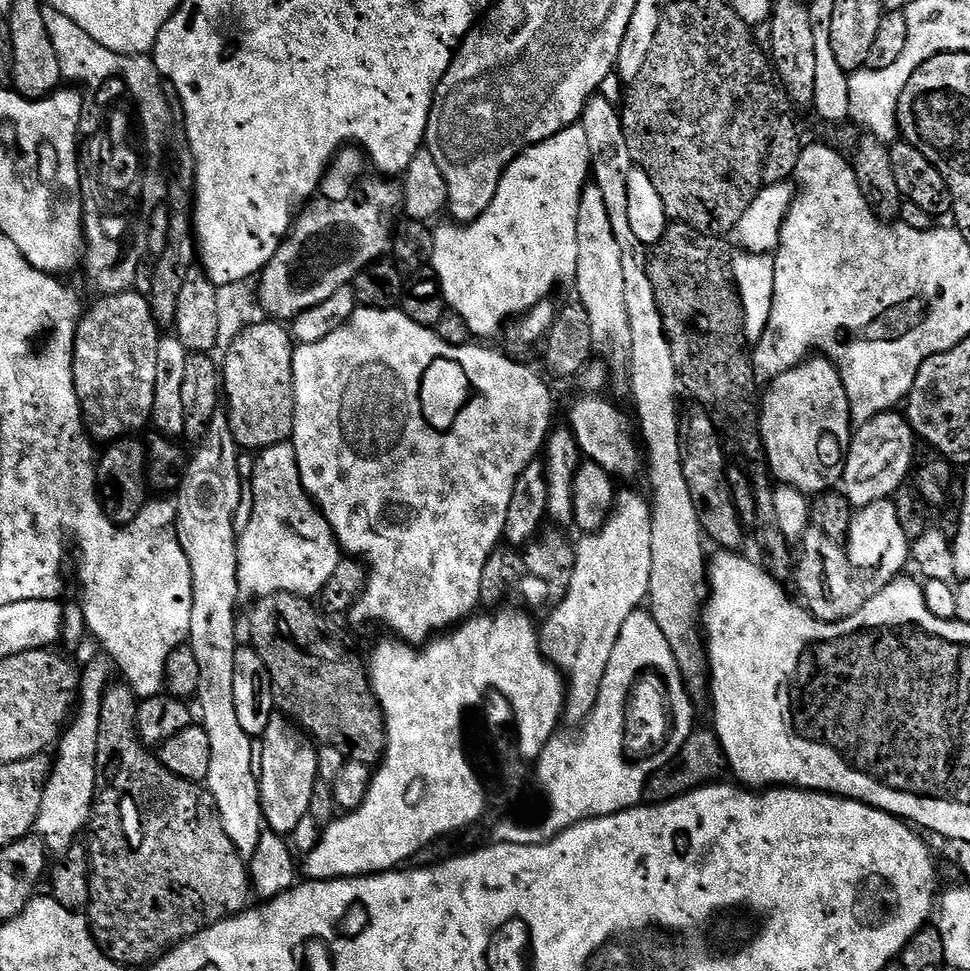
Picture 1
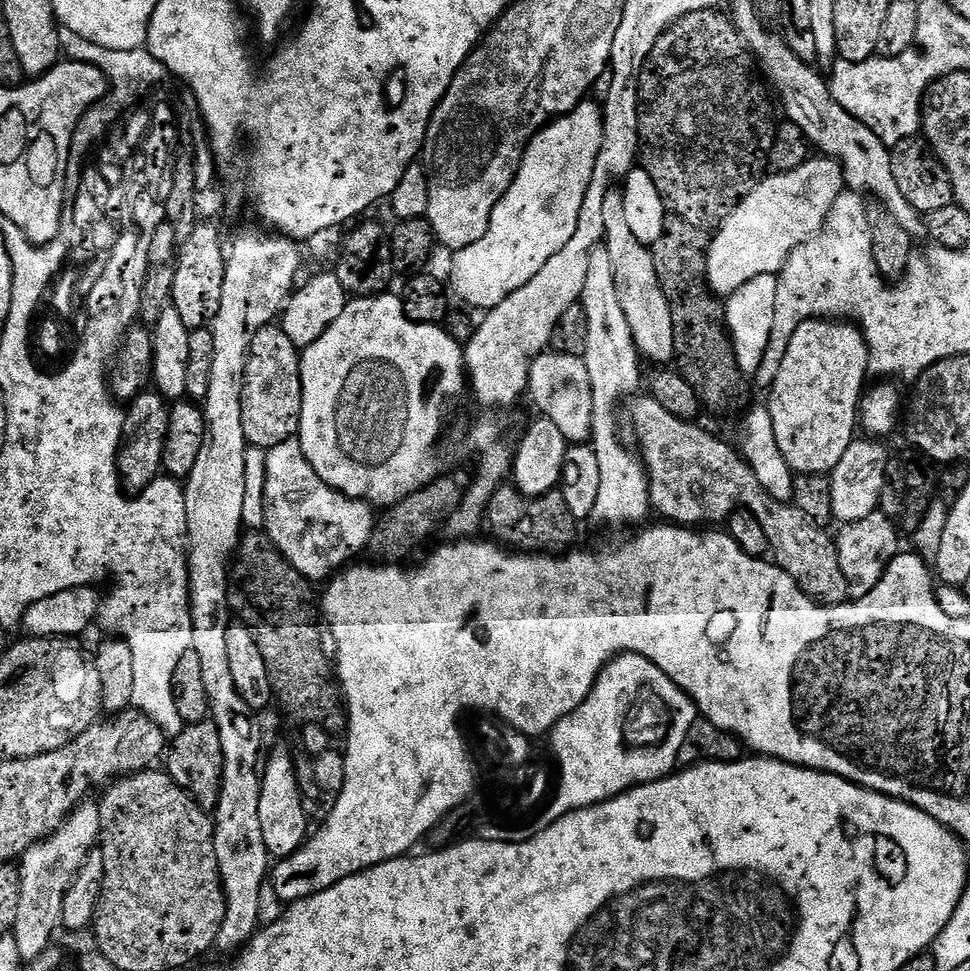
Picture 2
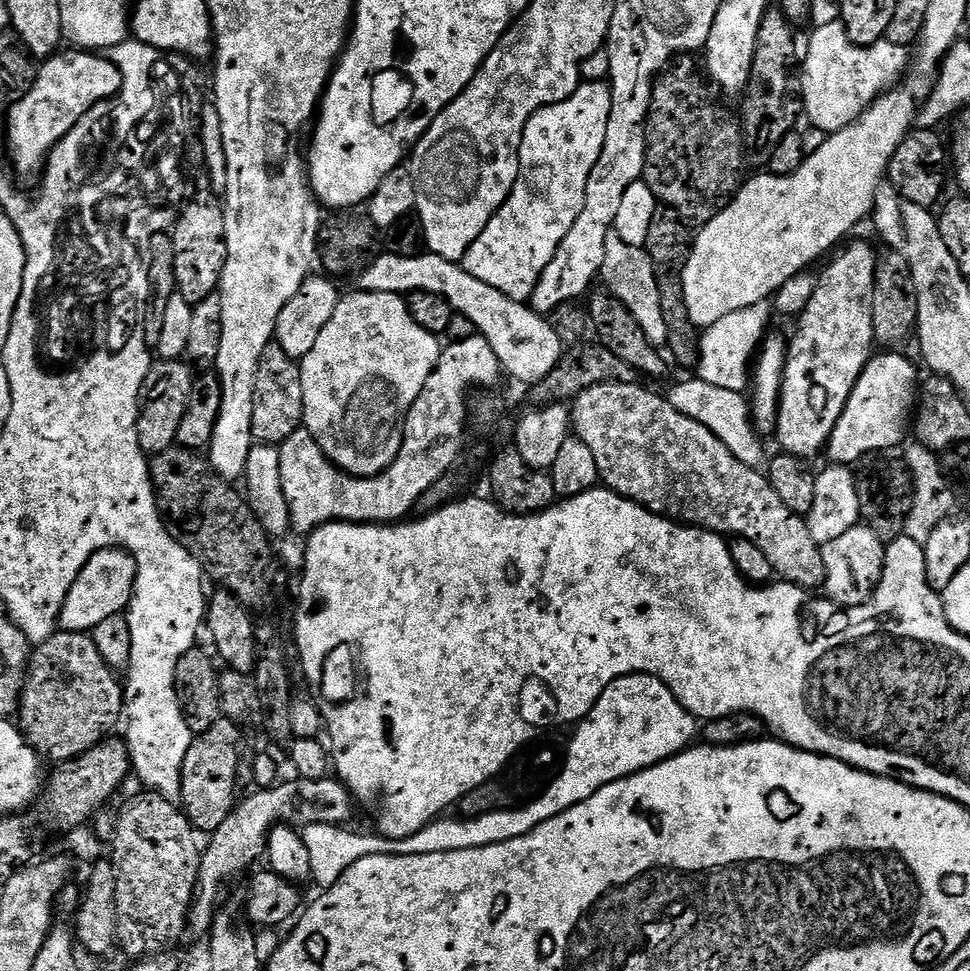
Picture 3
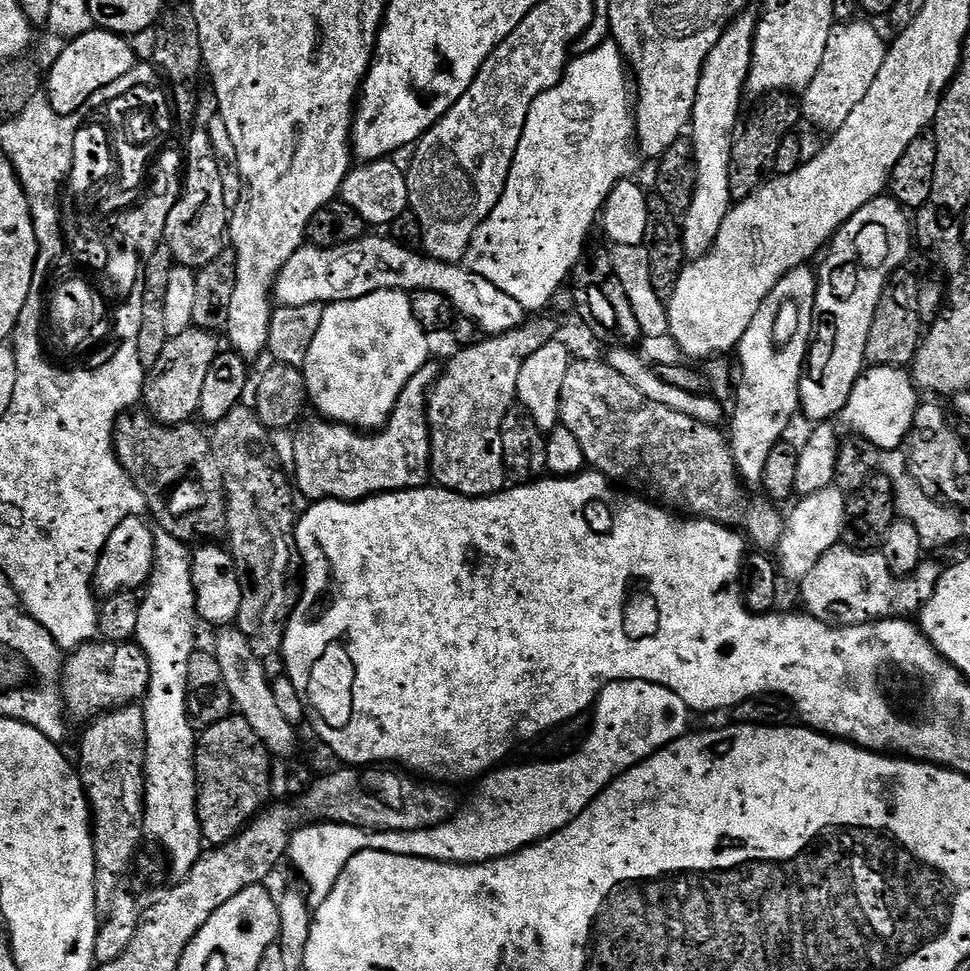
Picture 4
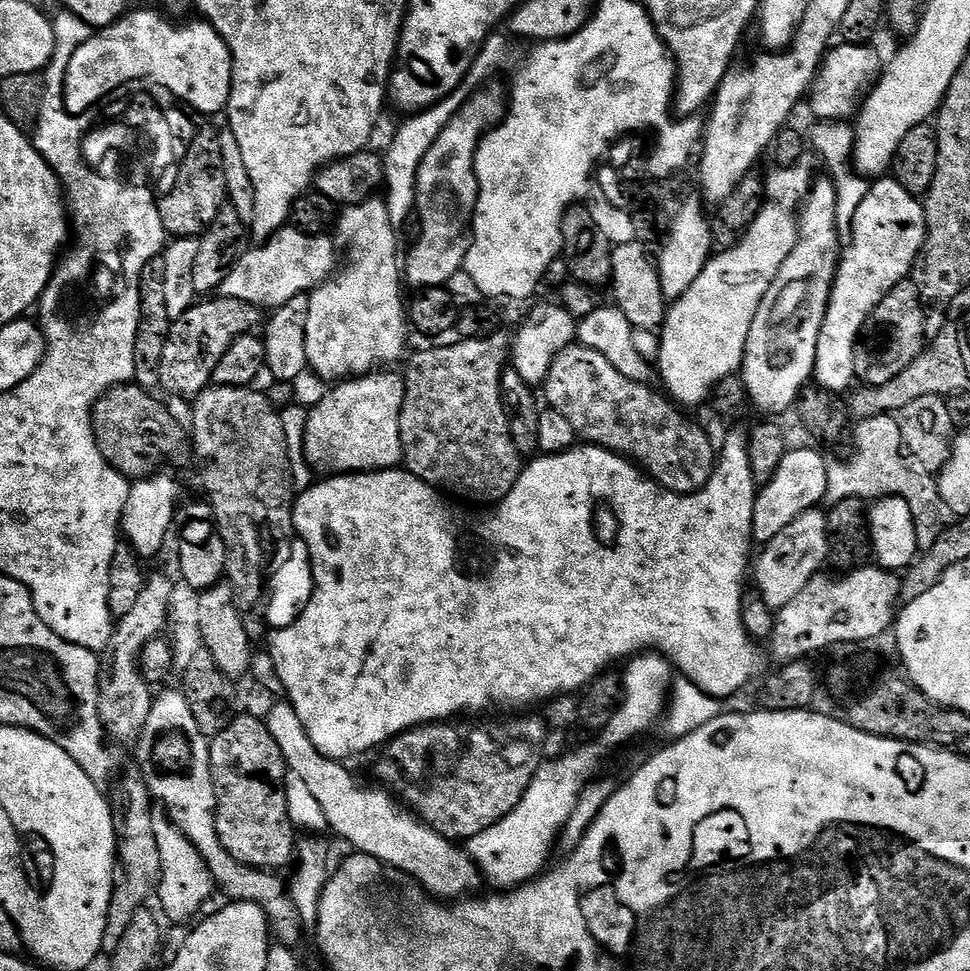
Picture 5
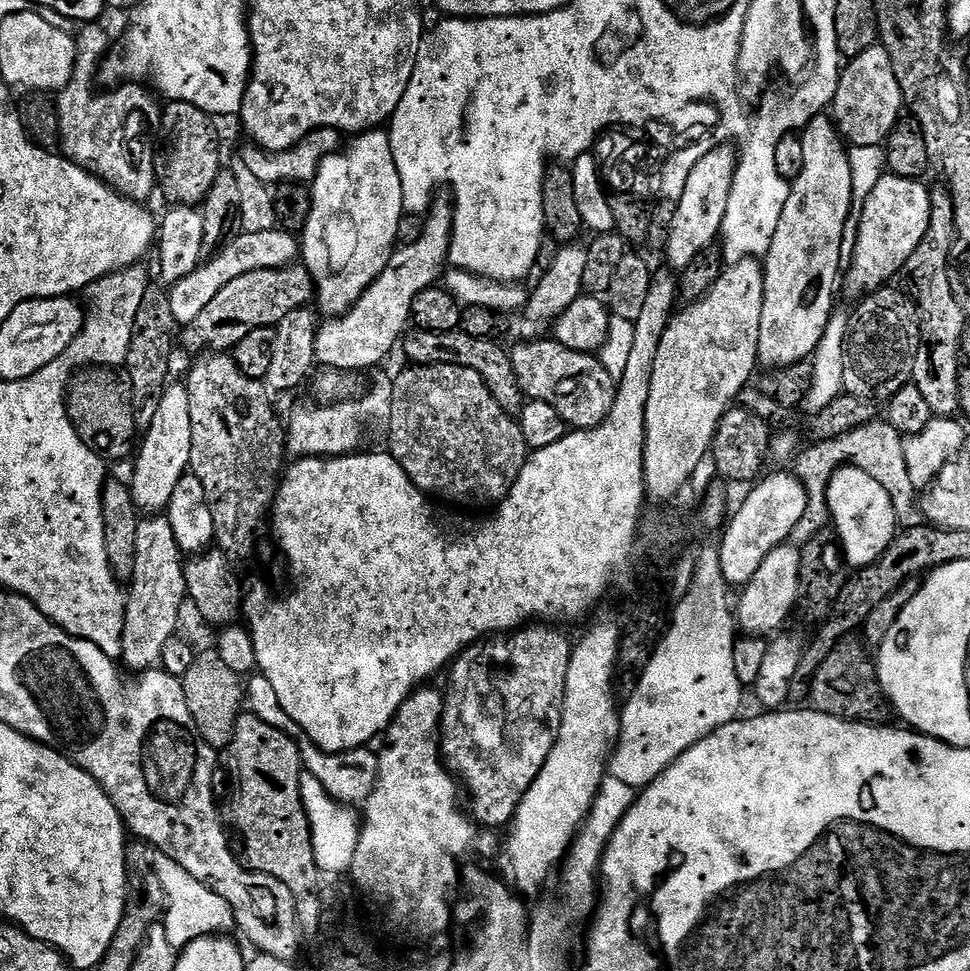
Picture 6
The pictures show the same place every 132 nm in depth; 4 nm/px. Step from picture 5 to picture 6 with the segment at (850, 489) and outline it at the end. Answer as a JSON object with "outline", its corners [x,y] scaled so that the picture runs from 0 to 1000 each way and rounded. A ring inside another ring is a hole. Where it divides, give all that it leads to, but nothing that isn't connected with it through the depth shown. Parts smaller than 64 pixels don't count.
{"outline":[[[900,435],[882,441],[872,448],[866,448],[862,452],[840,454],[838,458],[829,462],[822,469],[819,479],[819,489],[828,496],[832,507],[831,526],[827,529],[826,537],[815,547],[815,559],[827,562],[841,549],[851,547],[857,539],[857,527],[854,521],[854,501],[858,490],[866,481],[879,478],[879,481],[893,485],[897,492],[920,509],[921,518],[927,524],[932,525],[940,519],[938,509],[943,506],[941,497],[938,496],[937,485],[934,483],[934,472],[932,456],[920,437],[914,435]]]}

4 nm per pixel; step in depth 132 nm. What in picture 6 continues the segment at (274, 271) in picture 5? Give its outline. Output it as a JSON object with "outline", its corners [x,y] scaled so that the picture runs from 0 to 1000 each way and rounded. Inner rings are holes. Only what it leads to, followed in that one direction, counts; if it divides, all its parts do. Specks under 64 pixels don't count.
{"outline":[[[281,237],[279,239],[254,239],[248,238],[244,247],[236,246],[218,265],[215,270],[207,271],[188,290],[176,294],[173,306],[175,307],[175,319],[179,319],[179,327],[182,335],[189,336],[200,332],[216,311],[221,311],[221,303],[229,299],[229,295],[241,290],[241,286],[249,286],[249,282],[258,282],[258,278],[274,278],[275,276],[296,276],[307,264],[307,247],[300,239]]]}

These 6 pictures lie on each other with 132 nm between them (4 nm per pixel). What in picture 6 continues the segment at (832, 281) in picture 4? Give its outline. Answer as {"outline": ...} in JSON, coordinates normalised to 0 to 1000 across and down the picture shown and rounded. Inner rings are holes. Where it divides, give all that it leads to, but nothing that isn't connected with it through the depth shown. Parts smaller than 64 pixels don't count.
{"outline":[[[912,179],[898,196],[896,202],[890,206],[888,216],[885,218],[884,252],[880,253],[878,270],[872,276],[872,288],[874,284],[874,301],[881,307],[890,306],[892,303],[898,303],[905,297],[912,296],[916,290],[931,281],[934,270],[942,257],[946,257],[946,249],[955,241],[959,233],[959,216],[961,215],[961,199],[958,191],[953,191],[948,185],[939,185],[938,183],[926,183],[919,179]]]}

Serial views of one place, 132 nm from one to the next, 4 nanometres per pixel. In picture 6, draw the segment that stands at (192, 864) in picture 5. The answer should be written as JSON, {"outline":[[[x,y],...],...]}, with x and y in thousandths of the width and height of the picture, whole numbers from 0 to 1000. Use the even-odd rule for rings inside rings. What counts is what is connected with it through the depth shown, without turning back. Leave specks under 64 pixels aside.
{"outline":[[[165,878],[158,881],[158,901],[162,911],[165,910],[165,922],[169,926],[167,951],[175,972],[184,978],[209,964],[225,964],[235,962],[243,956],[243,946],[239,934],[233,925],[225,925],[221,917],[200,904],[198,900],[188,895],[184,888]]]}

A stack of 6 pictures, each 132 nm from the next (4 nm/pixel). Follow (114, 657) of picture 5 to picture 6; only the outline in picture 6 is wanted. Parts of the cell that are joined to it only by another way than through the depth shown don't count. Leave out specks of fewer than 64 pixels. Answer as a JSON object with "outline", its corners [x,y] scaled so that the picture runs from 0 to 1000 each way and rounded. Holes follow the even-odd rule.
{"outline":[[[153,529],[142,542],[140,578],[138,592],[130,610],[128,623],[128,648],[126,649],[126,684],[129,689],[137,688],[137,693],[147,694],[165,684],[167,669],[175,656],[182,654],[186,643],[186,625],[192,622],[194,605],[190,594],[191,570],[186,567],[184,554],[179,554],[179,542],[175,542],[172,530]]]}

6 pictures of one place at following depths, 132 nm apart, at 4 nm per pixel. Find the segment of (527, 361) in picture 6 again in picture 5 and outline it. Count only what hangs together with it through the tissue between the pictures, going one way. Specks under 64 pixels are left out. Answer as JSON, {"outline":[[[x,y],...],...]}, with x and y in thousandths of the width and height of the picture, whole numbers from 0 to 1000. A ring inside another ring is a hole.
{"outline":[[[591,352],[586,358],[579,359],[567,377],[567,385],[561,390],[559,403],[565,413],[564,419],[575,422],[592,439],[595,450],[607,458],[636,465],[638,470],[649,472],[677,499],[688,503],[690,507],[708,509],[719,507],[728,501],[734,490],[734,483],[740,473],[739,462],[734,462],[734,453],[718,437],[708,437],[701,429],[701,423],[688,407],[678,405],[668,395],[659,395],[645,385],[637,385],[616,360],[608,360],[602,354]]]}

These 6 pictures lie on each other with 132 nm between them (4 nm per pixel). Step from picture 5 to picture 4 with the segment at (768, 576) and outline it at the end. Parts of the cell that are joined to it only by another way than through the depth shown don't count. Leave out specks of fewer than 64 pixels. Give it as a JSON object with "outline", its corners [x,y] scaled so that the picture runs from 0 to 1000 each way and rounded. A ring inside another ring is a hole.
{"outline":[[[861,501],[848,503],[839,509],[822,514],[820,519],[821,524],[814,529],[811,528],[808,549],[798,577],[807,596],[809,593],[812,597],[824,599],[831,595],[831,591],[835,591],[835,587],[839,587],[843,575],[847,575],[852,566],[867,559],[874,533],[874,520],[871,508],[866,507]]]}

